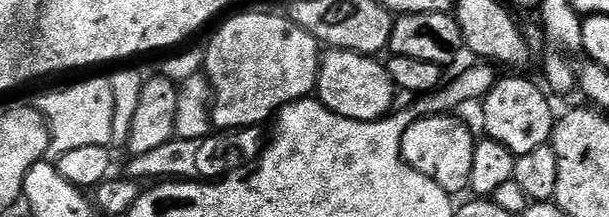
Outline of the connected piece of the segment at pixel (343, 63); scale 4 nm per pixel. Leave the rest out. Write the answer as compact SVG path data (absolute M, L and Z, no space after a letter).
M329 49L322 54L321 67L318 69L316 98L323 106L331 109L339 117L347 117L364 123L374 123L376 119L386 118L393 107L393 98L399 95L394 87L389 68L380 58L360 55L354 51Z

